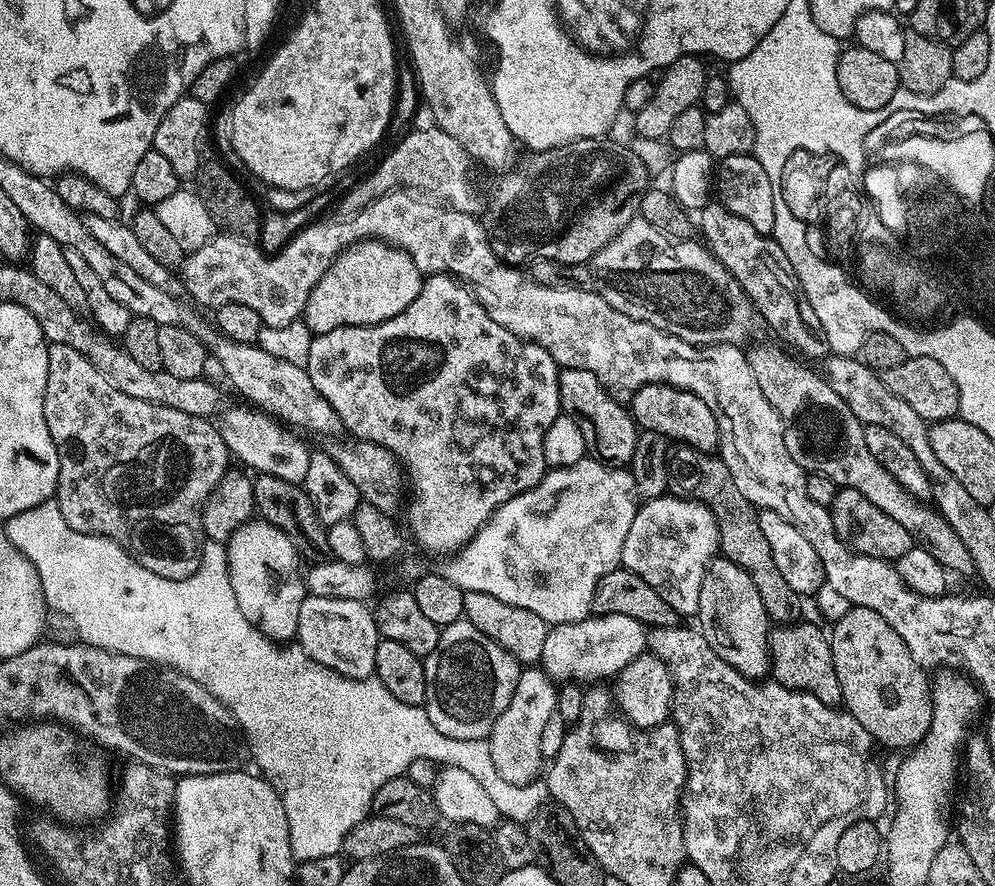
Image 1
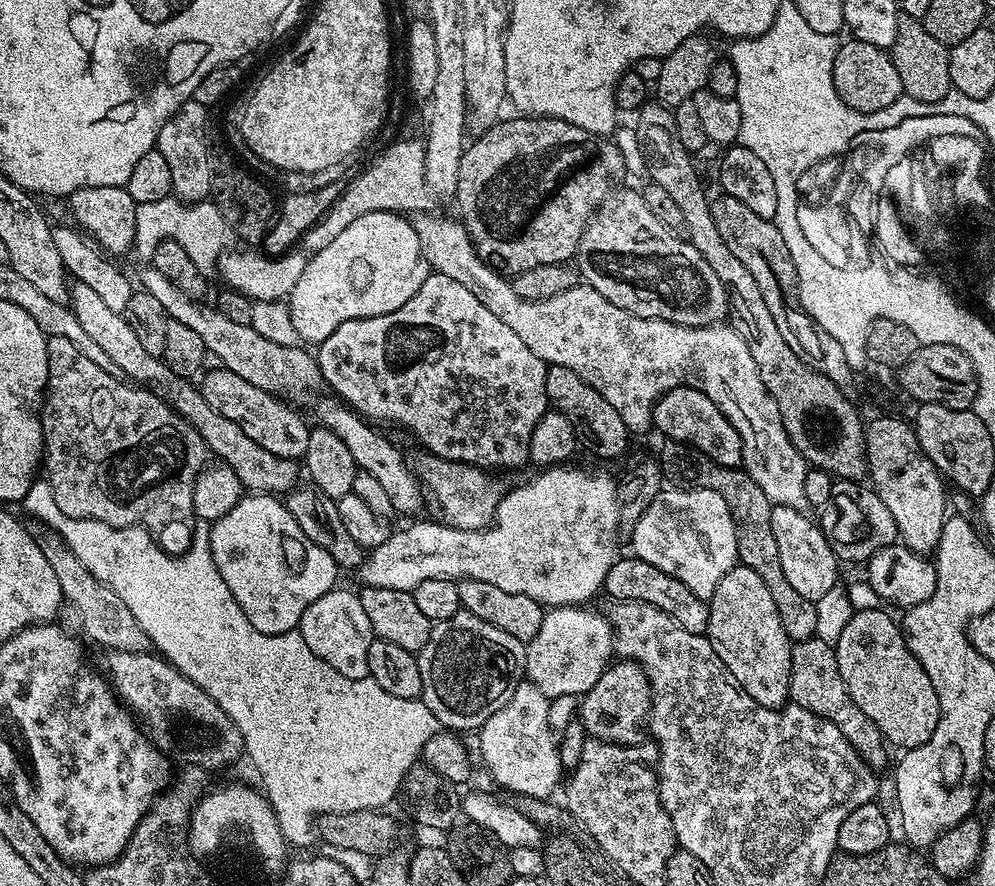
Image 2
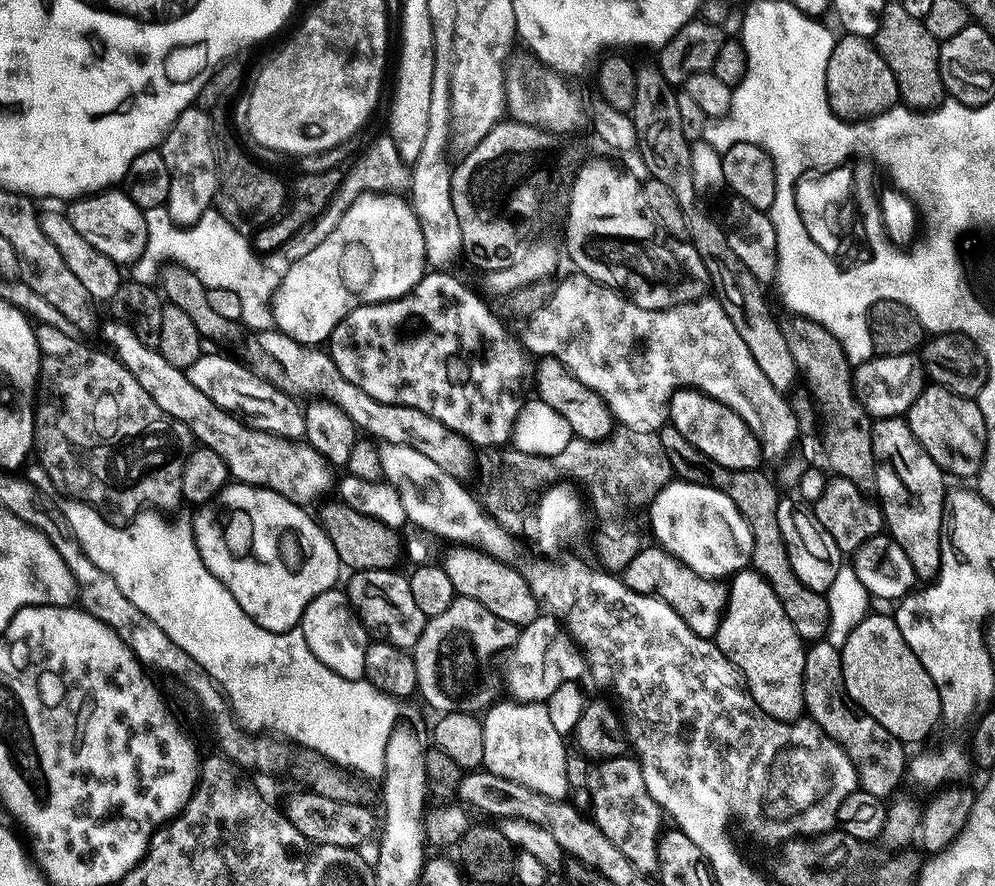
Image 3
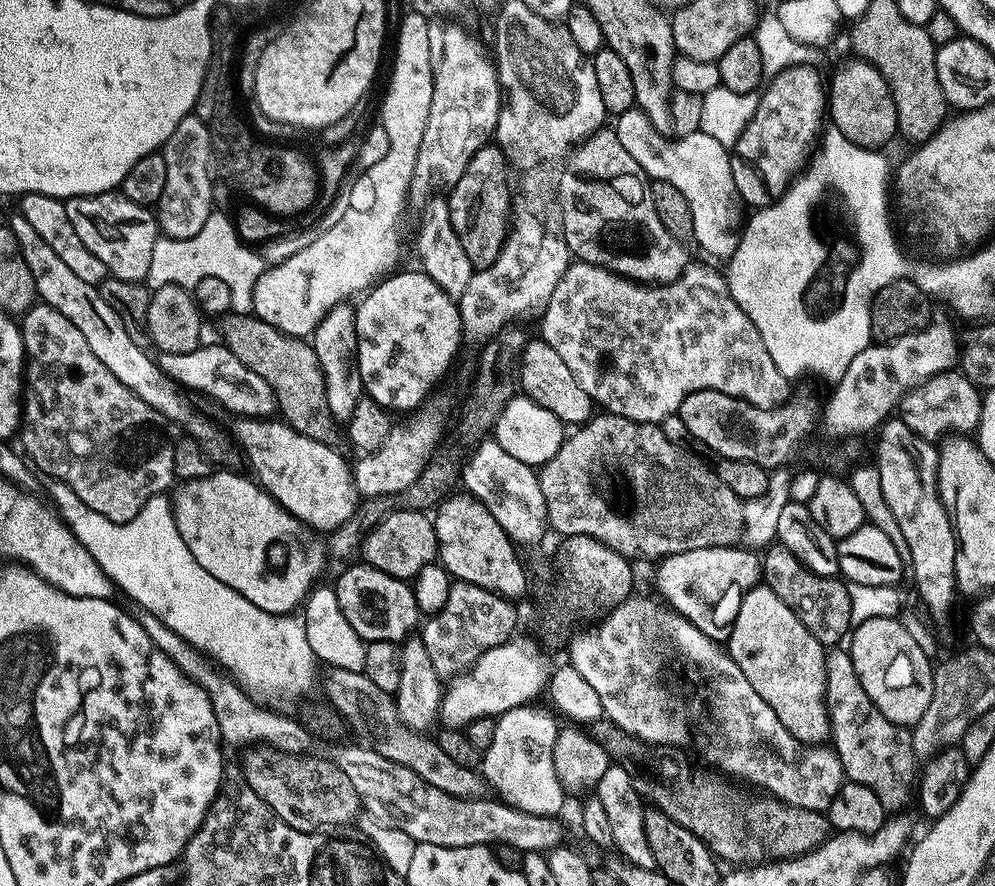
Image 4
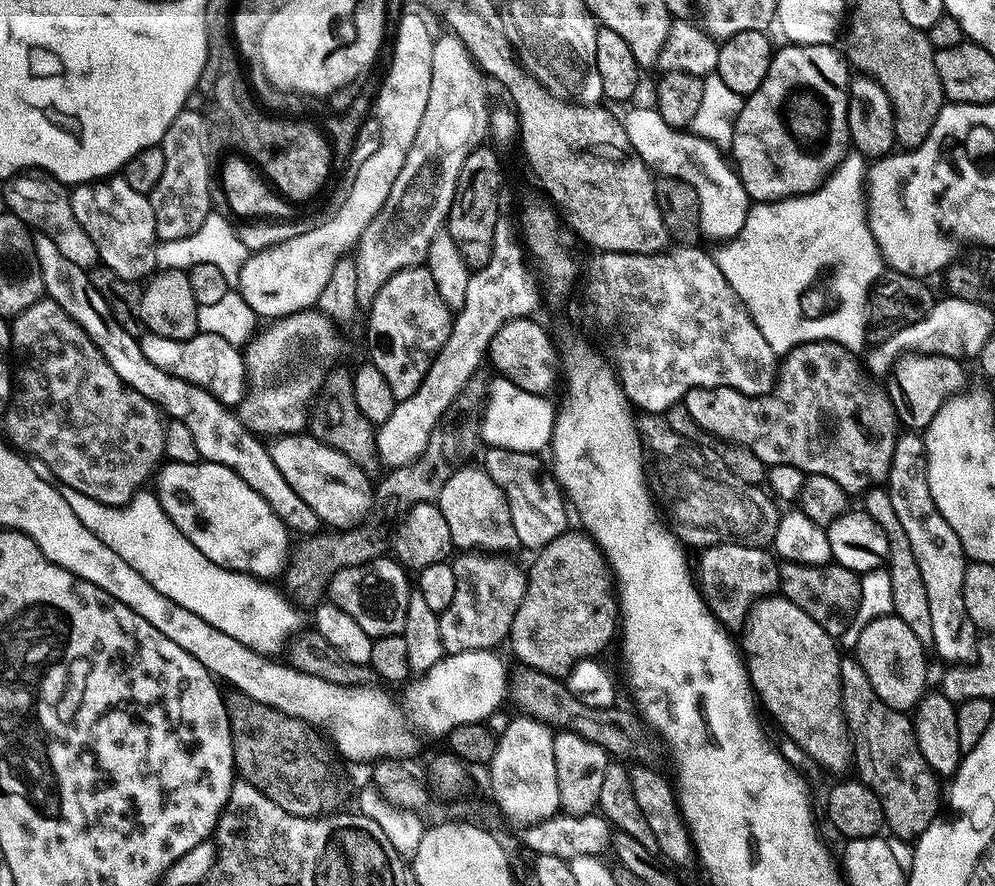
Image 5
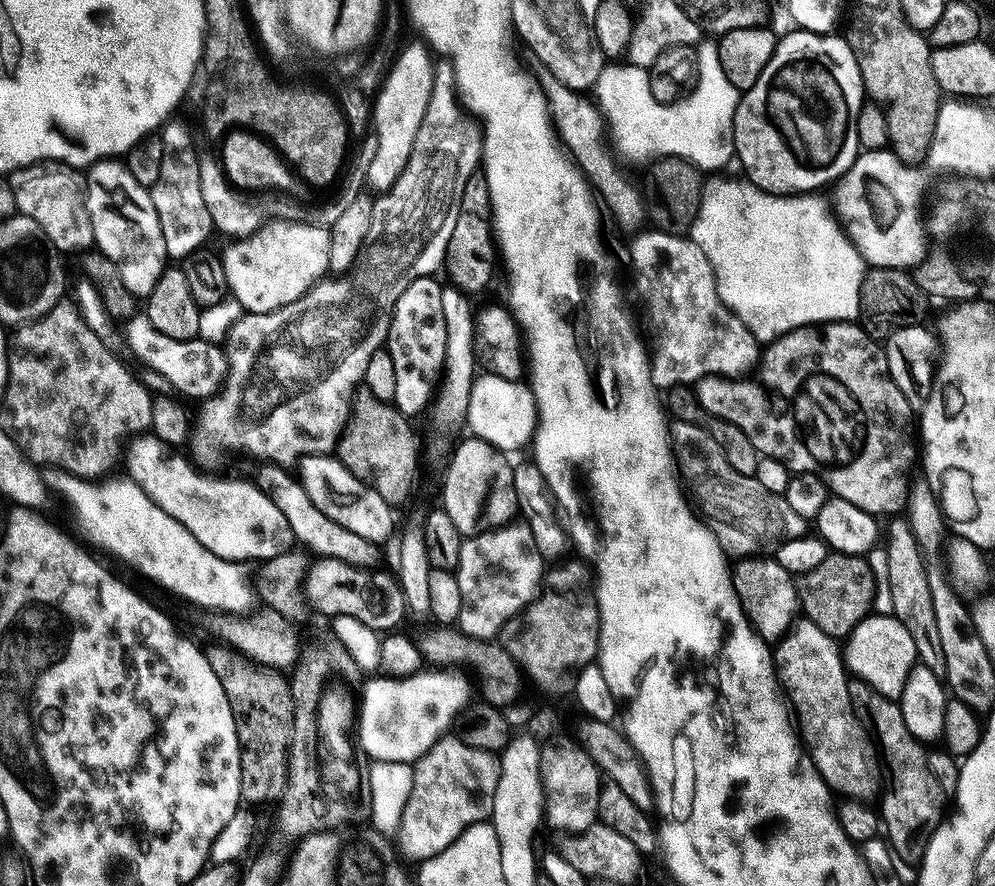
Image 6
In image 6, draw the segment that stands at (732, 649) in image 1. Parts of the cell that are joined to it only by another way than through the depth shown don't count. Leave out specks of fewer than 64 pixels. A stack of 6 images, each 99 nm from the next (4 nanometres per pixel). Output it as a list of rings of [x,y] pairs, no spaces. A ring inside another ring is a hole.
[[[800,618],[780,637],[775,648],[775,679],[790,705],[798,735],[818,774],[833,793],[841,792],[839,795],[844,798],[871,801],[871,796],[875,797],[882,788],[882,764],[872,737],[852,713],[848,689],[850,676],[841,645],[818,630],[814,622]]]

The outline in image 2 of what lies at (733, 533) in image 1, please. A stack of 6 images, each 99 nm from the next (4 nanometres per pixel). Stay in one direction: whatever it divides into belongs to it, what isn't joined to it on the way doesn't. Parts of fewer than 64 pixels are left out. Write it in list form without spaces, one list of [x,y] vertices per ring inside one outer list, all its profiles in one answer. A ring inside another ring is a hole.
[[[665,439],[660,448],[658,459],[660,470],[665,477],[668,476],[673,485],[685,488],[701,488],[702,490],[714,490],[714,494],[722,494],[726,506],[736,523],[736,537],[738,538],[739,563],[745,564],[770,590],[770,598],[774,598],[774,606],[778,606],[778,618],[782,618],[782,630],[786,630],[789,640],[808,640],[816,635],[817,625],[816,601],[810,598],[802,598],[794,586],[790,586],[786,579],[786,573],[782,571],[782,561],[778,558],[778,542],[774,538],[774,530],[770,530],[770,514],[772,504],[762,494],[758,482],[750,478],[743,467],[727,468],[718,462],[714,462],[706,454],[702,454],[697,448],[690,447],[677,440]]]

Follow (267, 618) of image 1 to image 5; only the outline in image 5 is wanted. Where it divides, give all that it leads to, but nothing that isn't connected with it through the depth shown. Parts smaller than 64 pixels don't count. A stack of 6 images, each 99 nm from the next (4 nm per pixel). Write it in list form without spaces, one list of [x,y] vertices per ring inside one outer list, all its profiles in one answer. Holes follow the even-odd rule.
[[[168,460],[161,463],[154,477],[154,491],[170,522],[174,522],[177,530],[210,562],[234,572],[255,576],[265,582],[275,581],[275,576],[277,575],[277,579],[285,571],[290,560],[290,529],[280,521],[278,514],[274,514],[274,510],[270,510],[268,503],[257,492],[250,490],[250,486],[246,486],[246,482],[242,482],[242,478],[234,474],[234,470],[207,462],[187,464]]]

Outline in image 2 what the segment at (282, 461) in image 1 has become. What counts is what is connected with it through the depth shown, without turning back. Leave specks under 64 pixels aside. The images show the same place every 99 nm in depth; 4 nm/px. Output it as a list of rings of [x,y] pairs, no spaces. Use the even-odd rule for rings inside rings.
[[[216,366],[213,372],[203,373],[204,381],[199,381],[201,394],[222,414],[222,418],[230,418],[249,438],[254,438],[258,446],[270,450],[270,454],[278,454],[280,458],[299,461],[306,454],[306,446],[310,442],[310,424],[303,420],[292,408],[287,408],[279,395],[262,390],[246,378],[238,378],[230,369]],[[308,423],[308,424],[307,424]]]

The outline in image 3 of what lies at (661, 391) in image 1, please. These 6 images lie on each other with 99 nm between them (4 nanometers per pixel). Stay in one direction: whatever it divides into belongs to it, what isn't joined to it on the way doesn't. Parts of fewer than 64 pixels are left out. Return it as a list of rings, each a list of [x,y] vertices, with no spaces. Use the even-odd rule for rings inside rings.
[[[694,388],[678,389],[668,403],[668,418],[670,423],[678,430],[678,434],[682,434],[682,438],[686,438],[686,442],[692,443],[693,446],[698,446],[698,450],[702,450],[702,454],[714,458],[714,462],[718,462],[718,466],[726,466],[734,470],[746,470],[747,468],[756,468],[758,464],[756,459],[761,459],[762,447],[750,426],[746,424],[738,413],[730,410],[730,406],[710,398],[704,392],[698,392]]]

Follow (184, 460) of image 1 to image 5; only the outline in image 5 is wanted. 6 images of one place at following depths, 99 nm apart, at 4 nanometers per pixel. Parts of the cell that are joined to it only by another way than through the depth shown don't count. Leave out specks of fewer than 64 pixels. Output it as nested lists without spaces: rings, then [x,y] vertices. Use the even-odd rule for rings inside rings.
[[[39,300],[11,317],[10,344],[14,349],[16,389],[8,411],[2,416],[8,427],[7,439],[33,461],[44,463],[65,489],[73,488],[73,493],[89,496],[103,504],[119,506],[128,503],[147,485],[144,484],[147,480],[149,483],[155,477],[165,459],[166,420],[160,409],[114,374],[110,362],[102,358],[102,350],[94,346],[86,330],[82,330],[56,300]]]

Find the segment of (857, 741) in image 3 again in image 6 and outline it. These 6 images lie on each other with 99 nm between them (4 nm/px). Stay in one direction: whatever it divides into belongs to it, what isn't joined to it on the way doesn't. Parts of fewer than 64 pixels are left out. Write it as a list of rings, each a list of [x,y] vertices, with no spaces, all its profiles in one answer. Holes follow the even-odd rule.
[[[849,679],[848,689],[850,690],[852,713],[856,715],[862,727],[872,737],[879,759],[882,761],[883,771],[886,773],[886,779],[882,784],[882,795],[879,797],[880,804],[878,803],[878,815],[882,821],[883,835],[886,837],[891,851],[899,859],[909,862],[919,861],[932,831],[941,820],[945,819],[944,803],[947,800],[949,803],[950,789],[956,783],[957,761],[949,756],[947,751],[932,752],[936,750],[929,750],[916,740],[914,734],[910,734],[910,730],[906,730],[906,721],[902,719],[902,710],[897,701],[878,694],[878,690],[871,688],[864,680]]]

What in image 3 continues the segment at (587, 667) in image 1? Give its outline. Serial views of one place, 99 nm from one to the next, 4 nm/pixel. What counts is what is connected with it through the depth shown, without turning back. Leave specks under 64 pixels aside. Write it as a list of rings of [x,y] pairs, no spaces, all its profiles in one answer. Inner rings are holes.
[[[547,614],[521,627],[518,639],[505,658],[502,676],[509,690],[507,693],[520,703],[546,702],[559,686],[567,681],[579,681],[586,670],[583,653],[569,640],[561,621]]]

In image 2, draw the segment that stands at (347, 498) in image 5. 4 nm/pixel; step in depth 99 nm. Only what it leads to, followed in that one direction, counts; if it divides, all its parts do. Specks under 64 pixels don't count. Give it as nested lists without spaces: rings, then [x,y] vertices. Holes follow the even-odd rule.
[[[78,280],[71,285],[70,307],[78,318],[79,324],[86,329],[88,337],[114,361],[117,371],[139,385],[151,386],[163,399],[167,400],[182,419],[190,422],[198,430],[209,453],[219,463],[230,466],[234,474],[238,474],[240,483],[249,493],[287,494],[297,487],[301,479],[299,476],[302,476],[302,468],[297,461],[280,458],[278,454],[270,454],[270,450],[258,446],[254,438],[249,438],[242,431],[242,426],[230,422],[230,418],[222,418],[222,414],[218,414],[218,410],[214,410],[210,402],[206,402],[206,398],[195,383],[177,378],[164,365],[161,357],[148,353],[142,347],[142,342],[138,342],[138,334],[134,334],[127,315],[110,310],[110,306],[106,306],[106,302],[102,302],[102,297],[91,286],[86,286],[86,282]]]

